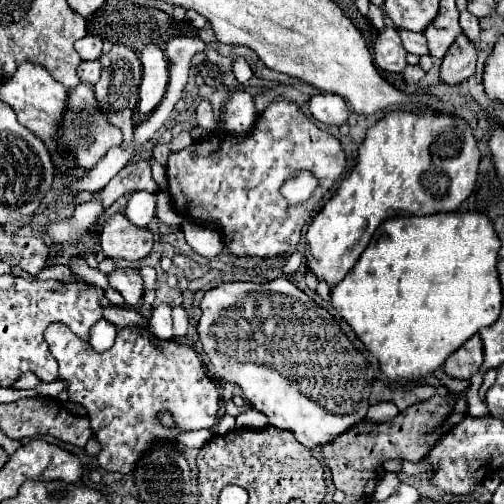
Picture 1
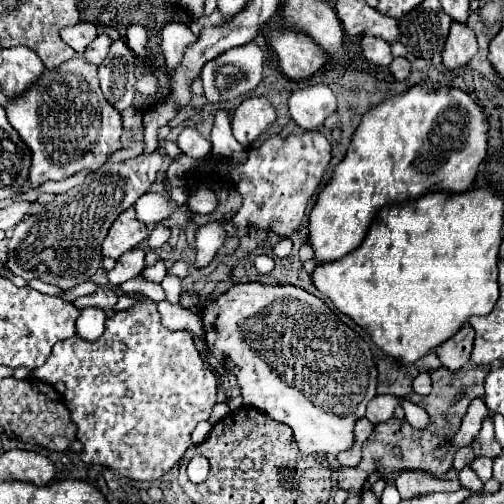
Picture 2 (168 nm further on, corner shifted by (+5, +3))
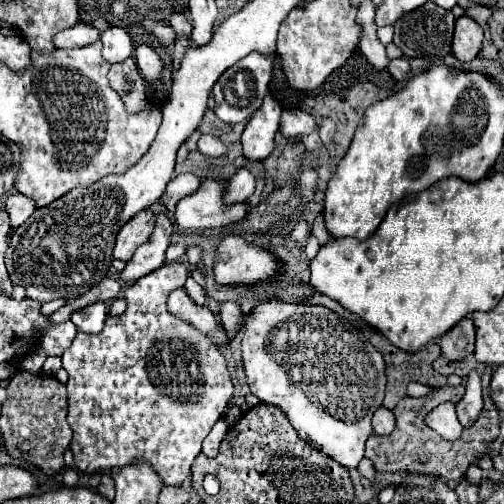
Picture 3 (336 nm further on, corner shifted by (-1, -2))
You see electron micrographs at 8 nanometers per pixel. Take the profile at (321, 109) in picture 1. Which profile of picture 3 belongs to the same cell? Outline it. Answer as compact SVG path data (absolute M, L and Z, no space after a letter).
M301 109L283 111L281 117L281 133L285 137L301 137L319 129L319 117Z

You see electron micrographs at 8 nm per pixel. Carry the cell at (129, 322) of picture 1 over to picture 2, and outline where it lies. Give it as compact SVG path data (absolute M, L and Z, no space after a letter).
M97 286L97 290L89 296L83 296L83 298L77 298L73 304L77 308L87 308L87 306L99 306L103 310L109 310L113 308L113 304L117 302L117 294L109 288L109 286Z

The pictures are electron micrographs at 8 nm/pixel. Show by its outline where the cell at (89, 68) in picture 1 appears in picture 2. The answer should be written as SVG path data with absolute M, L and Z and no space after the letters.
M99 34L99 36L89 44L89 48L83 52L83 56L87 58L87 62L101 64L101 62L105 60L111 44L113 44L113 40L111 40L107 34Z

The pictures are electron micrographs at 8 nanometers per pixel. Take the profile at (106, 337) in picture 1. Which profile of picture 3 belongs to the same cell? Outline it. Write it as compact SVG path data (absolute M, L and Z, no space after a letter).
M105 303L89 305L87 309L81 309L81 311L77 311L77 313L71 315L71 321L83 333L101 333L103 327L105 327L105 319L107 319Z

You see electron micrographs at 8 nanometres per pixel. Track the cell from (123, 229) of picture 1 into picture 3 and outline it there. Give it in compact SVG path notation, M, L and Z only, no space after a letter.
M143 209L127 225L123 225L123 229L117 235L113 257L121 259L121 261L129 261L133 257L135 249L149 239L149 235L153 231L153 221L155 221L155 211Z

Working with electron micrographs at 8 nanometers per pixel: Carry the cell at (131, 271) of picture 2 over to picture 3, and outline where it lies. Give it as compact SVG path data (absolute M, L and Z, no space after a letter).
M157 213L153 233L147 243L143 243L131 261L127 261L127 267L121 271L121 281L127 285L135 283L137 279L145 277L147 273L159 269L165 263L165 251L169 247L169 237L173 235L173 223L169 221L167 213Z

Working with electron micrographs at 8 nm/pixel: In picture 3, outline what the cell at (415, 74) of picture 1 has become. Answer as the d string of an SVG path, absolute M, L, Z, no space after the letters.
M393 59L387 69L389 69L389 73L391 73L393 79L403 81L407 77L407 73L409 73L409 63L405 59Z

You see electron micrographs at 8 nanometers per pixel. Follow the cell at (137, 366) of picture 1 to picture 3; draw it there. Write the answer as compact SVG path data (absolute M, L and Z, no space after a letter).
M165 263L151 275L141 277L125 291L127 311L123 315L107 317L105 329L99 335L79 331L71 347L61 355L63 369L69 373L67 419L73 429L71 451L79 471L91 475L101 469L145 461L161 477L163 485L181 485L191 473L193 459L201 453L203 439L225 413L233 397L233 383L219 347L167 311L169 293L179 289L187 275L189 271L185 265Z

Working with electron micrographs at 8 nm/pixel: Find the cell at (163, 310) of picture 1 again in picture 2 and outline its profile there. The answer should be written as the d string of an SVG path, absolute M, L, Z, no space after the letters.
M163 300L157 306L159 306L161 322L163 322L165 328L169 328L169 330L189 330L191 334L205 340L205 330L203 330L203 324L201 324L203 308L197 308L197 306L183 308L181 304L171 304L169 300Z

